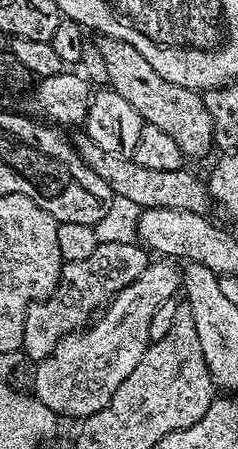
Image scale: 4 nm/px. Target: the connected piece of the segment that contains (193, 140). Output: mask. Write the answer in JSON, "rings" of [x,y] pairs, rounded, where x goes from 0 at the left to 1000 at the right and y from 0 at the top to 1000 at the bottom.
{"rings":[[[408,78],[399,100],[433,127],[433,145],[450,145],[454,192],[567,252],[584,252],[597,276],[630,274],[685,296],[702,296],[735,323],[752,323],[765,347],[828,354],[840,345],[861,345],[878,334],[899,334],[895,272],[887,252],[870,252],[870,234],[857,218],[832,205],[803,198],[769,198],[769,189],[735,189],[702,180],[702,171],[668,171],[651,154],[618,138],[618,127],[584,118],[555,100],[534,100],[534,91],[500,91],[462,78]]]}

